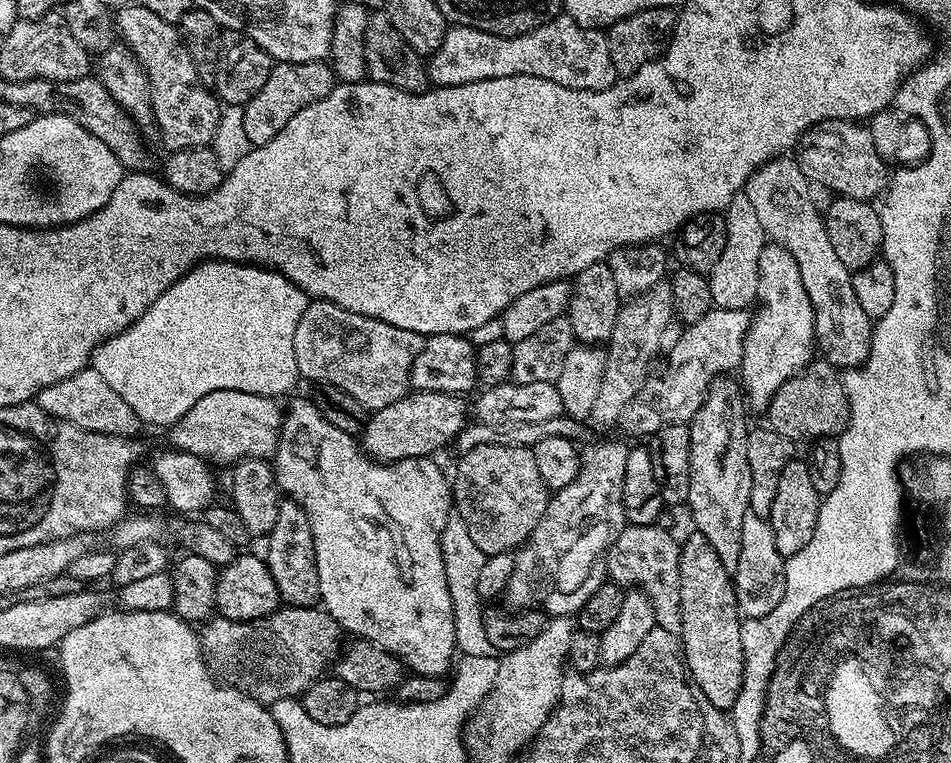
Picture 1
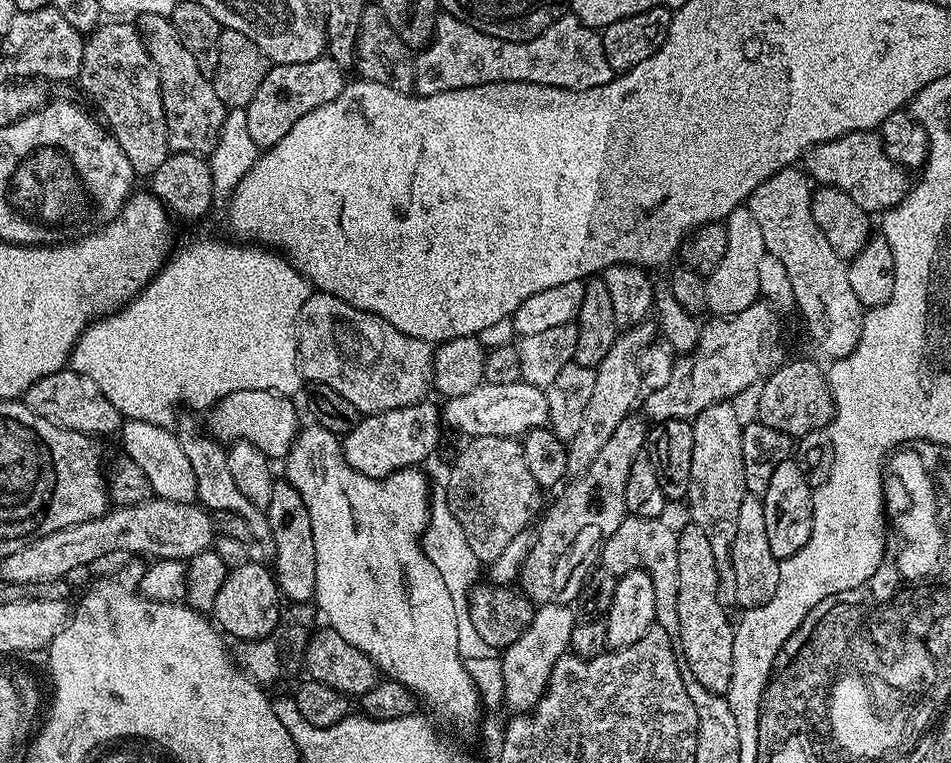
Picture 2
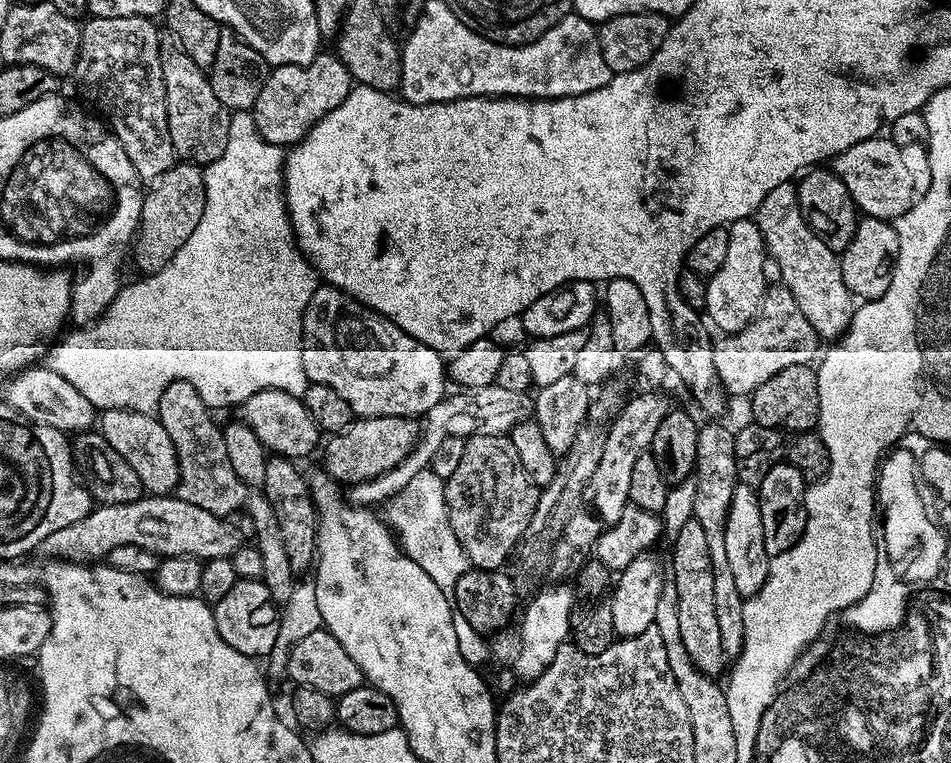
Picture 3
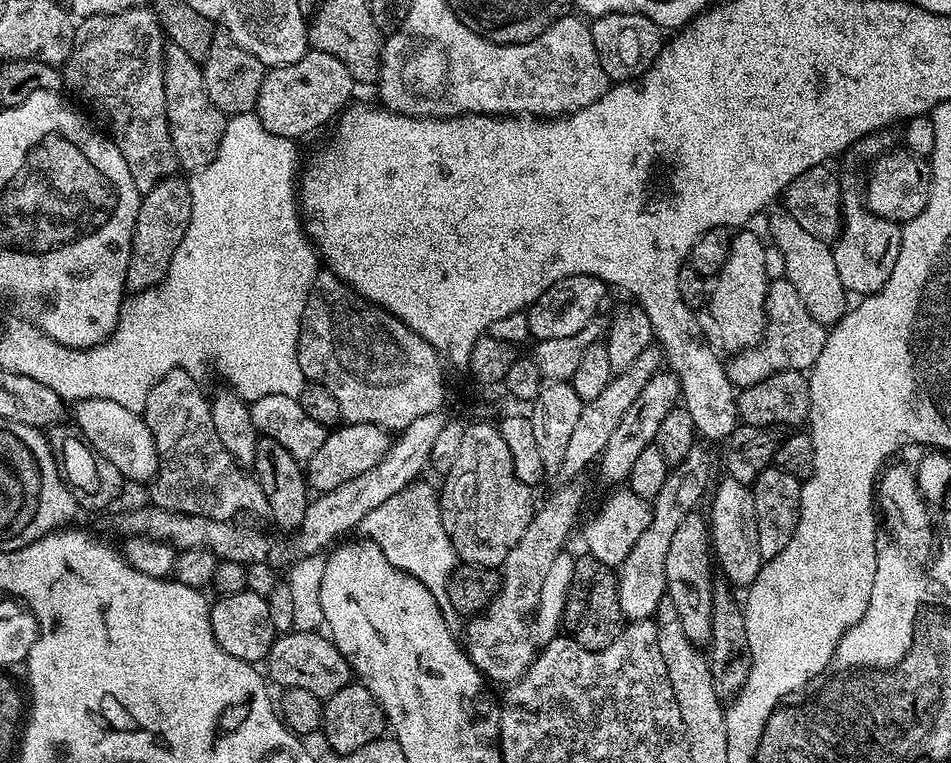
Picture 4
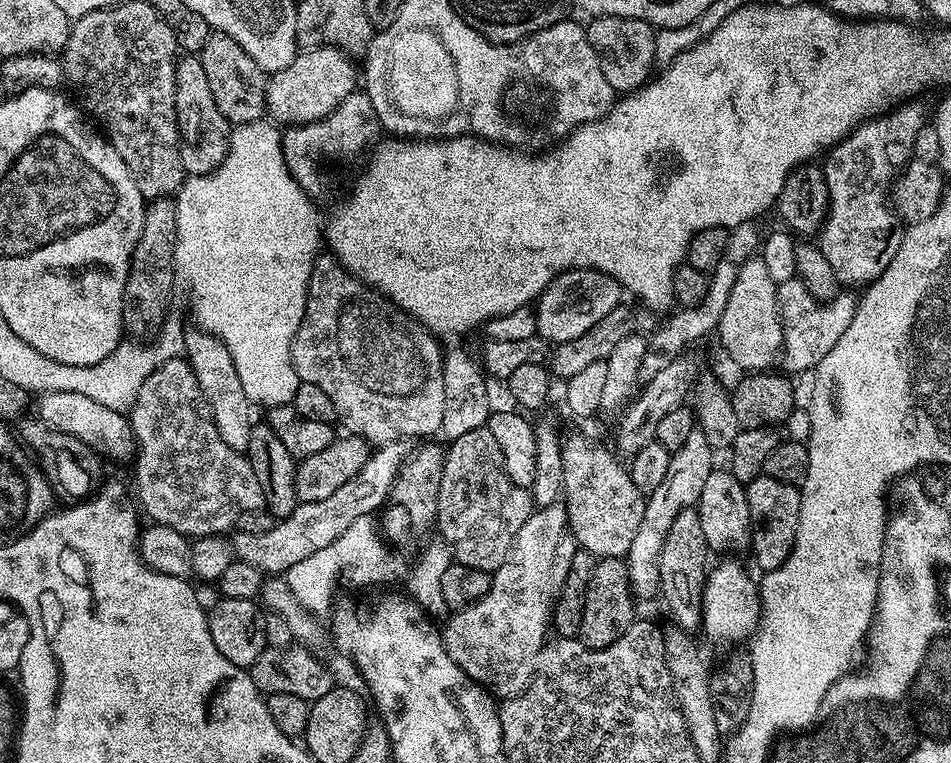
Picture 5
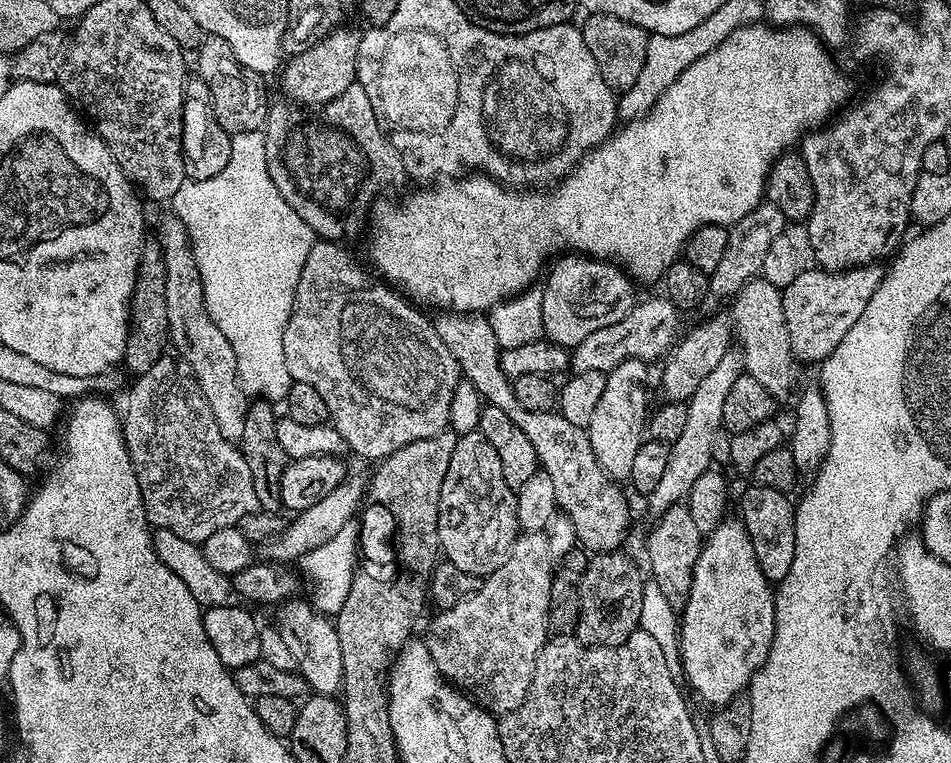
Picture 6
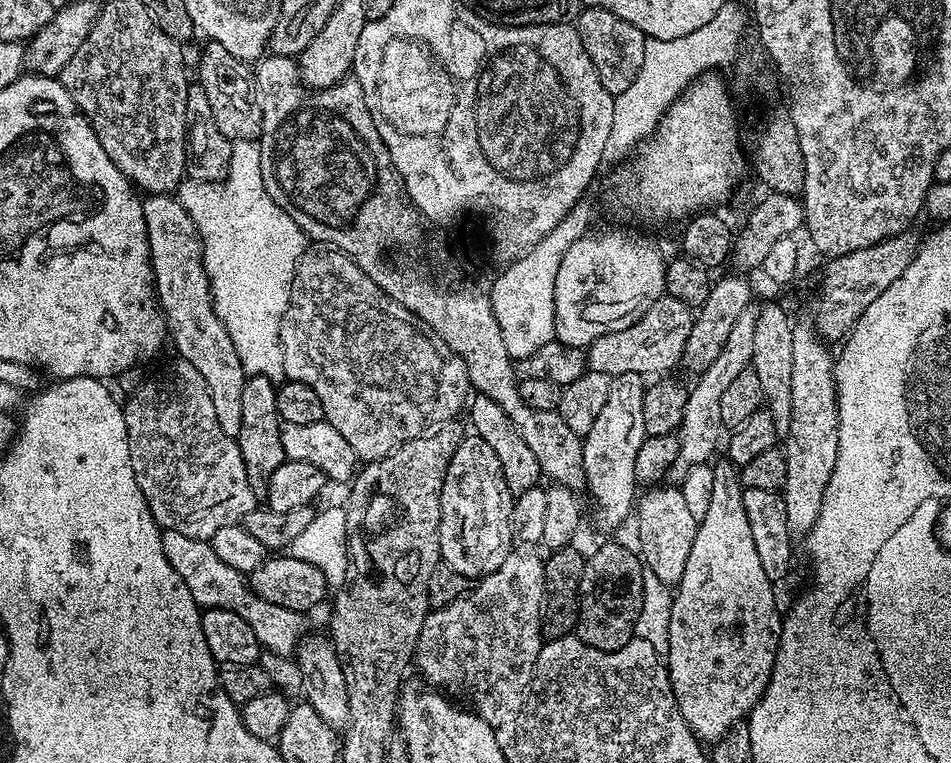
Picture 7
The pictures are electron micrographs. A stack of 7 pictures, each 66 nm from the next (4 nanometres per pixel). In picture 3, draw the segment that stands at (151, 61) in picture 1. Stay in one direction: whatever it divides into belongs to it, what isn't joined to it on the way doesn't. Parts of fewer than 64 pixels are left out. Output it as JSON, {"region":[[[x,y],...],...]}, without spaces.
{"region":[[[171,38],[161,39],[160,61],[162,78],[166,86],[166,118],[170,130],[170,142],[177,157],[191,164],[207,166],[226,150],[226,138],[230,135],[232,112],[214,98],[205,69],[194,66],[190,54],[182,50]]]}

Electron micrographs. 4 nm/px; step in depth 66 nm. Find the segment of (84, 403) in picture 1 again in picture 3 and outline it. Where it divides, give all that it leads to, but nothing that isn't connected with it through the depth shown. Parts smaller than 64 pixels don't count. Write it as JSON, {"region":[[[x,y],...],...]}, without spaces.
{"region":[[[30,366],[5,379],[3,384],[2,399],[30,422],[50,426],[65,434],[89,431],[97,423],[98,409],[86,402],[86,398],[82,398],[82,394],[78,394],[78,390],[70,386],[70,382],[66,382],[60,374],[54,374],[46,366]]]}

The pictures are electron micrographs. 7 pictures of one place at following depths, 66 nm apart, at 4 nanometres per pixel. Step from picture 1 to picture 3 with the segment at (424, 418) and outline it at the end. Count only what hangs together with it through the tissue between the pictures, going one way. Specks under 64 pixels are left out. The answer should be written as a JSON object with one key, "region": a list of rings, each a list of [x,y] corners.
{"region":[[[366,416],[353,419],[347,428],[327,437],[328,445],[327,440],[323,445],[323,471],[344,486],[378,478],[386,474],[386,470],[394,470],[402,458],[412,453],[420,437],[420,430],[421,425],[406,416]]]}

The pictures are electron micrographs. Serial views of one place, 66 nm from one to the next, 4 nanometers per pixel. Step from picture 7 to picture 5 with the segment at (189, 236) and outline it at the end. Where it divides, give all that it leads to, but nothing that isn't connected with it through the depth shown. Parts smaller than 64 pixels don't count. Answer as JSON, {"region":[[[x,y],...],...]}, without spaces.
{"region":[[[195,326],[189,328],[184,336],[183,355],[194,370],[194,378],[198,378],[198,386],[206,398],[206,406],[210,406],[214,426],[218,426],[218,434],[222,434],[222,442],[226,442],[226,446],[236,452],[247,453],[254,423],[254,406],[250,398],[246,398],[246,390],[242,390],[238,370],[234,370],[234,358],[230,358],[230,352],[217,336]]]}

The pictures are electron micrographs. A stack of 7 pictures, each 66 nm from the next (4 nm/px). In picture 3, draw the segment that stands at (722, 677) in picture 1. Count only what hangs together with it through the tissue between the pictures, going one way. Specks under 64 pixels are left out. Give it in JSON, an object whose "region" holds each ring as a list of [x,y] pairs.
{"region":[[[693,518],[686,522],[686,526],[682,526],[682,530],[678,530],[674,534],[676,540],[672,544],[672,568],[670,564],[670,583],[673,584],[678,590],[678,626],[682,629],[682,642],[686,646],[686,654],[690,654],[690,658],[694,662],[694,666],[698,666],[698,670],[702,670],[707,676],[716,678],[719,677],[719,672],[725,671],[724,663],[726,663],[726,657],[722,648],[721,631],[718,630],[717,616],[714,614],[714,570],[712,569],[712,559],[710,558],[710,545],[706,542],[706,530],[702,530],[702,526]]]}

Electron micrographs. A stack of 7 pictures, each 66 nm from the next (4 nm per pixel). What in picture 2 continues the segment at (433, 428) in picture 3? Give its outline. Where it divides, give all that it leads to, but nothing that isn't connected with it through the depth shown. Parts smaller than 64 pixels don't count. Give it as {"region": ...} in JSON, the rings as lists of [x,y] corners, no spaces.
{"region":[[[523,380],[509,382],[506,386],[482,383],[470,394],[453,396],[443,405],[442,420],[445,425],[457,428],[464,438],[473,436],[523,437],[531,428],[548,424],[548,393],[543,388],[526,384]]]}

